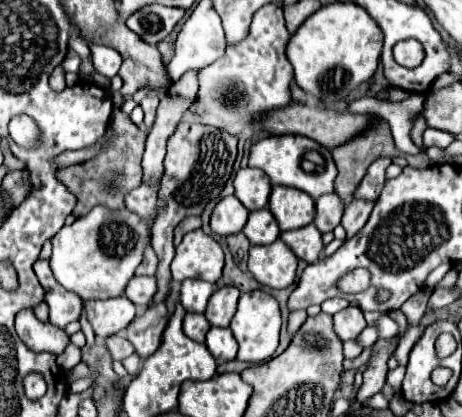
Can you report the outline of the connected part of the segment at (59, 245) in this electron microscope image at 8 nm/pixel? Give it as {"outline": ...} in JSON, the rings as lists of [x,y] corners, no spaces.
{"outline":[[[92,208],[90,214],[78,218],[74,224],[64,226],[54,238],[52,238],[52,258],[50,258],[50,266],[52,272],[56,276],[56,280],[70,292],[76,292],[84,302],[86,300],[104,300],[104,298],[114,298],[120,296],[128,284],[128,280],[134,276],[136,266],[142,260],[142,252],[144,246],[150,240],[150,232],[148,226],[144,224],[144,220],[140,220],[136,214],[132,214],[130,210],[108,210],[108,208]]]}

